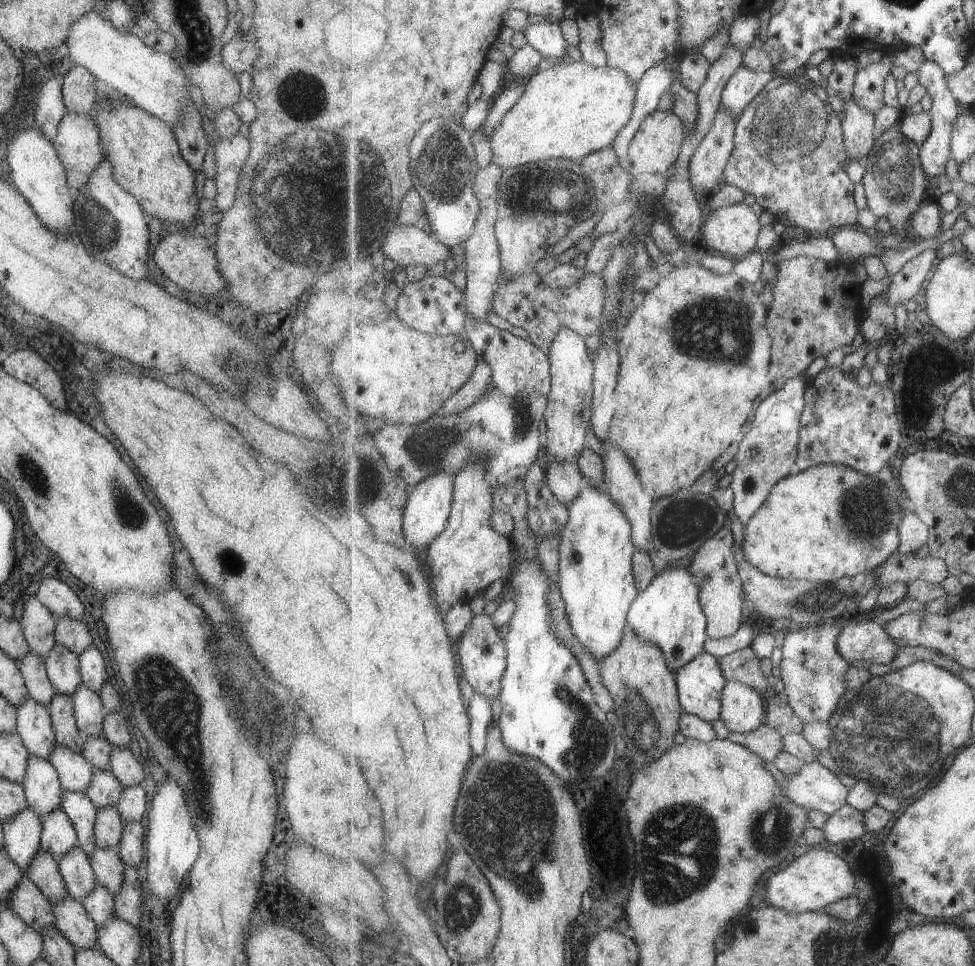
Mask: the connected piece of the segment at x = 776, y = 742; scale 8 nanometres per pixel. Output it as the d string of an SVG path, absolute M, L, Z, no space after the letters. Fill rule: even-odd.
M768 723L759 726L757 730L749 732L748 734L740 734L737 732L730 732L726 737L730 742L741 744L755 754L759 754L763 761L773 763L773 760L784 752L785 744L783 744L784 736L779 730L773 728Z

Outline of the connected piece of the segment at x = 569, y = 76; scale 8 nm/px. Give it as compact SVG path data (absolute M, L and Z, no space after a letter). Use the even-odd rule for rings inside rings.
M569 60L548 70L538 71L527 80L524 93L492 132L489 140L493 153L491 162L505 169L547 158L580 162L593 152L613 146L619 132L631 122L637 92L639 82L635 82L623 70L611 66L597 67L582 60L579 62Z

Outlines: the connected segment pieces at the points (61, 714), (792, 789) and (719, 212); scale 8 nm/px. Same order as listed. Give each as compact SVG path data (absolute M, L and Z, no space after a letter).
M55 691L46 708L50 715L55 743L69 746L74 752L81 753L86 735L77 728L70 697Z
M817 761L806 763L795 776L786 776L779 786L793 804L828 816L847 805L850 790L835 772Z
M739 203L711 210L705 219L699 238L705 250L738 259L757 249L762 226L751 206Z

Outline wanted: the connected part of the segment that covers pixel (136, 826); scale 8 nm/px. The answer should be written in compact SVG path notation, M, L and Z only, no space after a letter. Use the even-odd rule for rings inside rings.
M122 822L123 832L121 840L117 844L118 856L125 866L133 866L137 869L143 860L143 840L145 839L145 828L140 822Z

